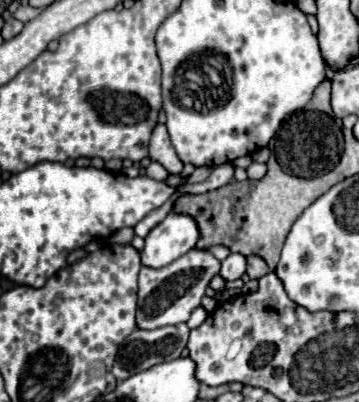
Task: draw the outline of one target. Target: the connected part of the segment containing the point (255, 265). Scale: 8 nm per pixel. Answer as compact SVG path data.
M247 256L247 276L253 280L259 280L261 276L265 276L269 272L269 266L265 264L263 258L259 256Z

